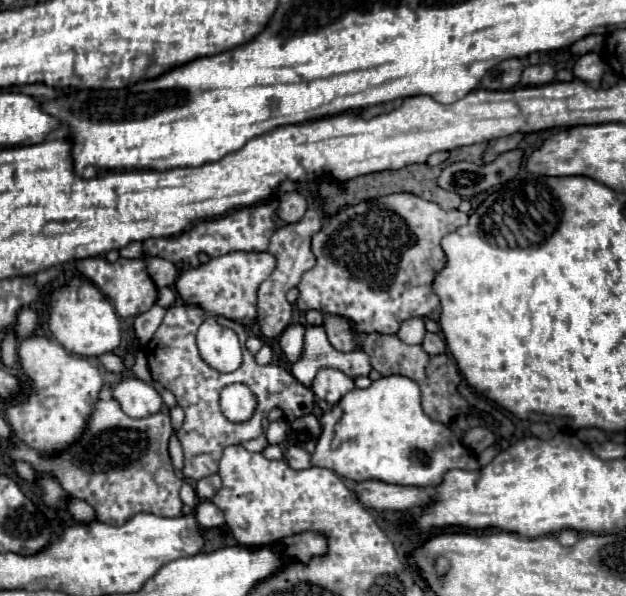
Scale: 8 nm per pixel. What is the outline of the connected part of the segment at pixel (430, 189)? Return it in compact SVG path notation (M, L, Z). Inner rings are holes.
M424 164L406 166L406 168L398 170L398 172L380 172L380 174L370 174L370 176L360 176L360 178L348 180L344 184L344 188L340 188L336 182L332 182L332 178L326 178L326 180L320 182L320 194L326 200L326 208L324 210L326 210L326 214L334 214L342 206L360 204L360 202L366 202L366 200L378 200L382 196L400 194L400 192L408 192L408 194L414 194L414 196L424 198L428 202L434 202L442 210L456 210L458 204L462 202L462 198L460 196L454 196L454 192L446 192L446 190L438 188L438 184L436 184L438 172L440 172L438 166L436 168L430 168L430 166L424 166Z

